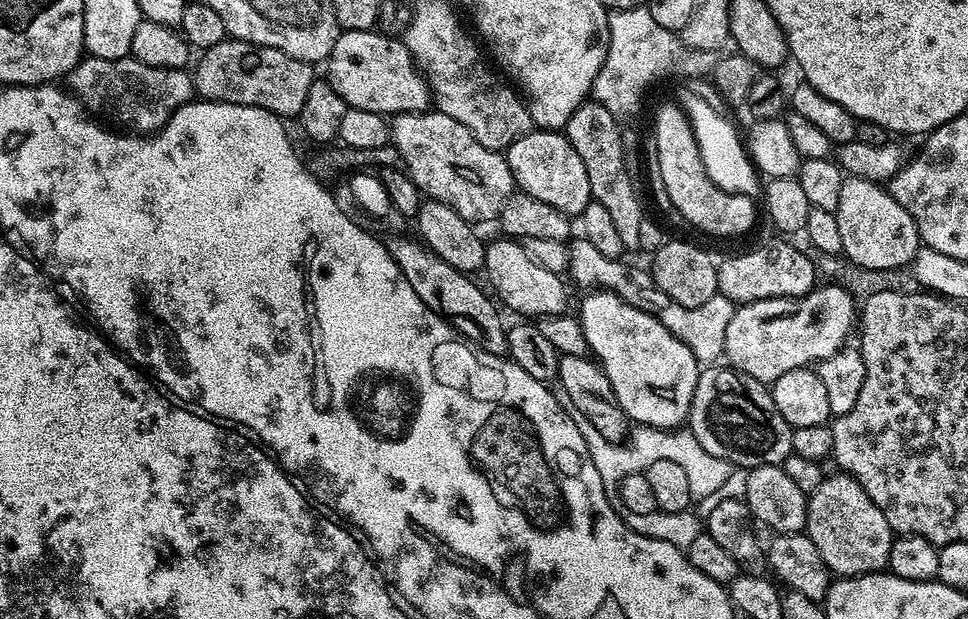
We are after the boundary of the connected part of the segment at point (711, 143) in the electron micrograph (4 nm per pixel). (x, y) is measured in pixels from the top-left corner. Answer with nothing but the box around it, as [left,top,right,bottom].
[678,86,762,197]

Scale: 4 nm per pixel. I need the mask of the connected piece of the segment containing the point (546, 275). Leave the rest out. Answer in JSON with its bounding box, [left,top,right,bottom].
[483,238,568,317]

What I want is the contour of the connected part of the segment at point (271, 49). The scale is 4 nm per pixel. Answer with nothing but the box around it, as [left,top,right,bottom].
[194,38,314,118]

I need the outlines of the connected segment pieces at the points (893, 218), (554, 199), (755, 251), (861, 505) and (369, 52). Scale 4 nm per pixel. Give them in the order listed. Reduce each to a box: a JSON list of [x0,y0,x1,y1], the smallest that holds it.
[[835,175,922,270],[506,130,593,218],[718,244,818,304],[806,470,894,577],[326,30,434,118]]

